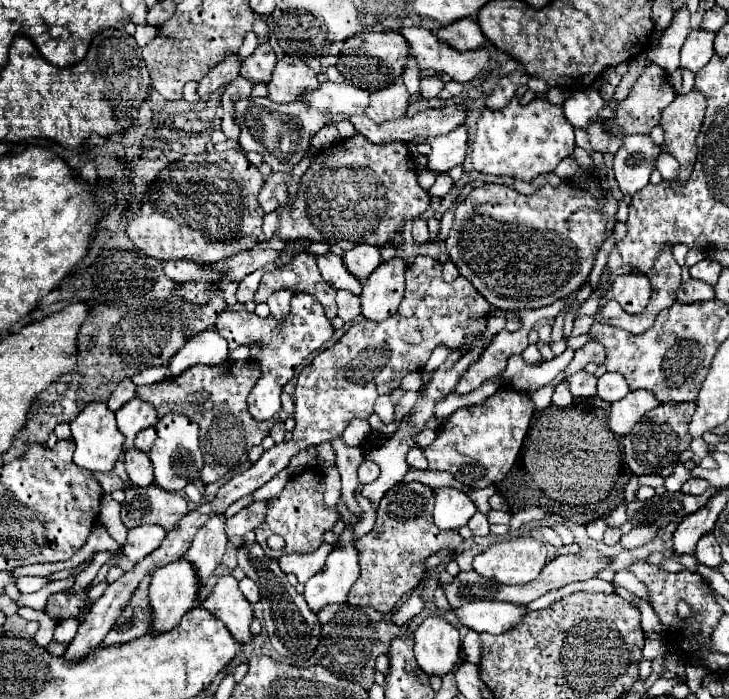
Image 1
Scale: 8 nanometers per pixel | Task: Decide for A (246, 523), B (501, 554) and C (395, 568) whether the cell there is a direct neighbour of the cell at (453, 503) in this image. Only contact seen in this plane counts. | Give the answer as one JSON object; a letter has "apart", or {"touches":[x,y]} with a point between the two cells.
{"A":"apart","B":"apart","C":{"touches":[440,527]}}

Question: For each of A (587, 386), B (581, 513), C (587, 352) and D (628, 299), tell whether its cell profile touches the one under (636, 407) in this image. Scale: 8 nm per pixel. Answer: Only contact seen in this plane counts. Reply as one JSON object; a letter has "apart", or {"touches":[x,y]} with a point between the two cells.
{"A":"apart","B":{"touches":[608,423]},"C":"apart","D":"apart"}

